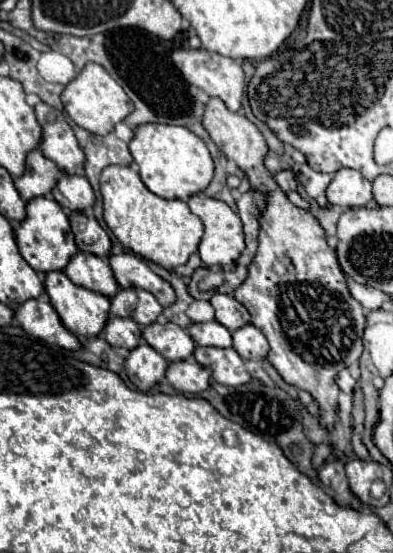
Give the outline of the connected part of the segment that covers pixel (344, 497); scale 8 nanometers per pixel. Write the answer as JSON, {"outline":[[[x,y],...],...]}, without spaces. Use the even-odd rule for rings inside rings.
{"outline":[[[330,461],[324,463],[318,469],[318,479],[320,483],[332,491],[332,497],[336,501],[336,505],[340,507],[350,507],[356,511],[362,511],[362,505],[358,503],[358,499],[350,493],[348,489],[348,479],[344,475],[344,465],[340,461]]]}

